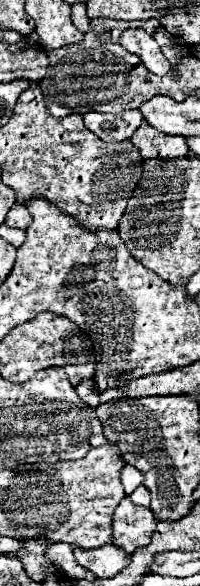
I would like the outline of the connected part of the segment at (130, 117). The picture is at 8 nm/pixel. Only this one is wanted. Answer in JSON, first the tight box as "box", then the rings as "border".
{"box":[83,109,143,142],"border":[[[138,109],[125,110],[121,114],[103,114],[103,112],[87,112],[83,116],[85,126],[95,132],[105,142],[119,142],[133,136],[133,132],[143,122],[143,114]]]}

